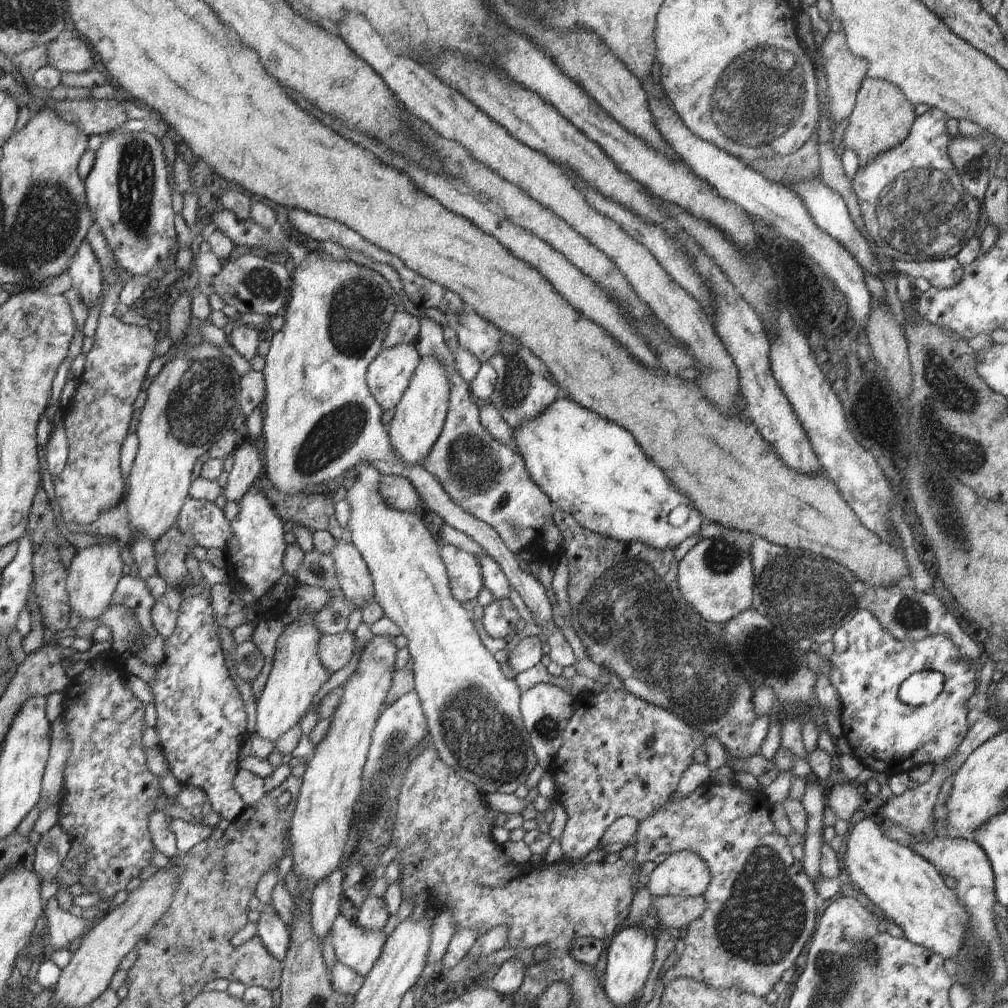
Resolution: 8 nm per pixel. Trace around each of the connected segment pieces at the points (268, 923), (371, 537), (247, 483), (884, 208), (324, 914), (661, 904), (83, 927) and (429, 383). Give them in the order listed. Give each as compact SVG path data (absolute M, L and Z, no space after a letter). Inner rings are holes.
M260 905L258 911L260 918L257 920L257 934L256 936L264 943L271 955L274 955L279 961L284 960L286 951L289 945L289 927L284 924L283 920L278 916L278 913L273 910L270 905Z
M360 461L342 473L341 485L351 508L346 529L350 542L362 555L372 577L373 601L382 607L385 616L399 626L408 639L407 649L414 662L415 691L427 718L429 742L438 750L444 764L453 768L464 780L475 784L482 793L501 792L512 798L516 788L528 780L528 775L537 765L520 710L522 692L515 679L504 676L500 664L482 644L470 613L452 594L435 538L418 515L390 508L381 499L381 478L381 472L366 461Z
M242 443L231 454L234 464L228 474L223 494L228 501L238 502L241 496L260 476L263 460L259 450L251 443Z
M939 108L928 109L916 117L908 136L894 148L860 165L851 188L857 196L861 217L880 253L891 261L927 261L955 257L972 238L980 238L990 223L984 202L972 198L962 186L960 175L949 155L952 137L946 131L947 114Z
M336 867L326 878L319 880L311 894L312 928L321 938L328 937L333 922L340 913L340 898L344 896L342 879L344 871Z
M666 895L653 901L657 916L651 922L660 920L663 928L676 928L676 930L686 928L692 921L698 920L706 910L704 895L694 898Z
M55 896L45 902L44 908L48 951L68 949L70 942L86 932L91 922L95 922L84 920L62 909Z
M420 357L400 402L393 408L386 427L396 454L409 465L421 465L442 432L451 391L447 368L436 357Z

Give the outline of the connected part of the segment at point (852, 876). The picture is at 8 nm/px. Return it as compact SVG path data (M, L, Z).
M867 818L856 823L844 837L841 856L845 862L845 878L866 894L887 920L902 928L904 938L915 945L927 948L943 959L954 959L959 955L969 925L969 914L959 903L955 891L946 887L944 877L931 862L902 843L888 839L880 831L878 818Z

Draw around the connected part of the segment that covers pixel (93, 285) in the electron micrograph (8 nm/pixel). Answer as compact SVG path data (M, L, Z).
M84 240L80 243L74 261L68 269L74 292L89 311L98 304L101 298L101 268L91 246Z

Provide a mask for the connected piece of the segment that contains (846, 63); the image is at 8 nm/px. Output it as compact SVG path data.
M842 30L837 32L830 31L825 37L820 51L822 52L824 72L828 81L826 98L826 101L830 100L828 111L832 122L836 126L841 120L852 114L858 89L860 88L862 79L866 77L868 61L864 60L861 56L856 56L848 48L845 32Z

